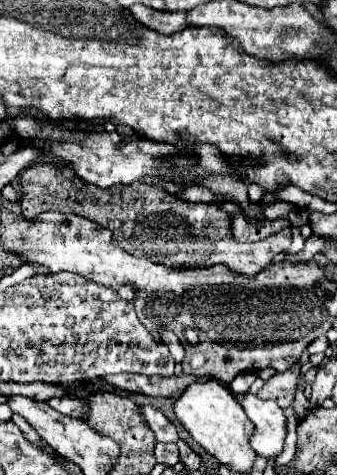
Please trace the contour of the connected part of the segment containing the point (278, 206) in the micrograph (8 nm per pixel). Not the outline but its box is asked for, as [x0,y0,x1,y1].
[259,201,295,219]

